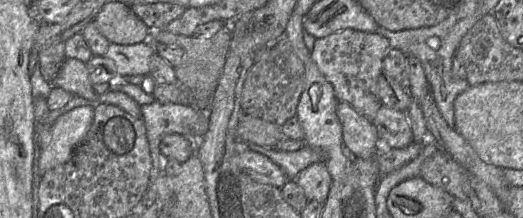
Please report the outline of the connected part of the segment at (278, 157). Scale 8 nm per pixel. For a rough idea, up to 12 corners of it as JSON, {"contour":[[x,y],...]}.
{"contour":[[247,143],[269,157],[288,177],[315,162],[325,161],[320,149],[304,146],[296,151]]}

